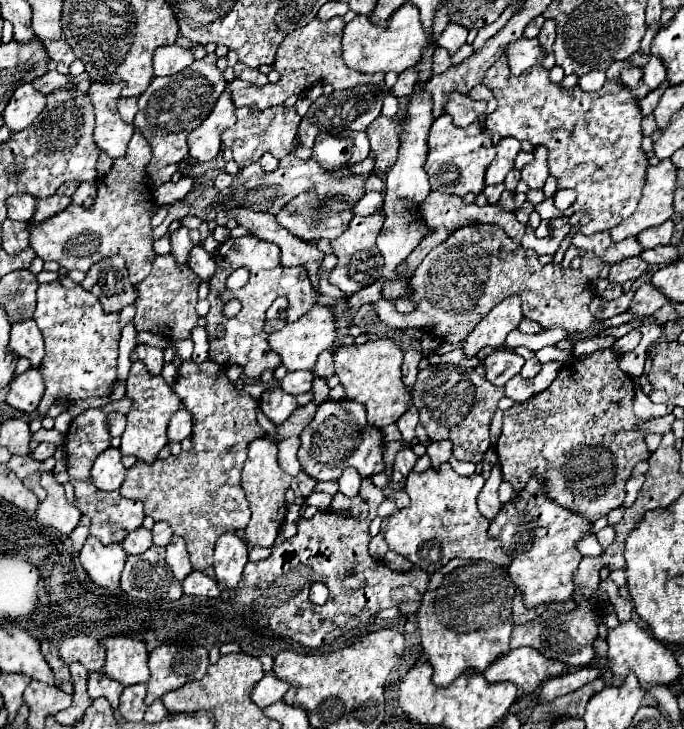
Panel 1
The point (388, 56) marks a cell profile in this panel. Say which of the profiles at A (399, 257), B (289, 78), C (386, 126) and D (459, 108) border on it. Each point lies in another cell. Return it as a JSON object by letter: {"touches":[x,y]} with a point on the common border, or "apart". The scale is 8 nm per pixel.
{"A":{"touches":[421,53]},"B":{"touches":[348,66]},"C":"apart","D":"apart"}

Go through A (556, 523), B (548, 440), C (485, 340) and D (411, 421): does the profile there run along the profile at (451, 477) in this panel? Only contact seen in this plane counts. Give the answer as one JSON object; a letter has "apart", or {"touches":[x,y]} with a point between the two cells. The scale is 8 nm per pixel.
{"A":{"touches":[500,544]},"B":"apart","C":"apart","D":"apart"}

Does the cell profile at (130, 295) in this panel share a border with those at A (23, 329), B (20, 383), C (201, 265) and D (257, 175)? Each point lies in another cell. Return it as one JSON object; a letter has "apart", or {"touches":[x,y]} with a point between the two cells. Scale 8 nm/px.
{"A":"apart","B":"apart","C":"apart","D":"apart"}

